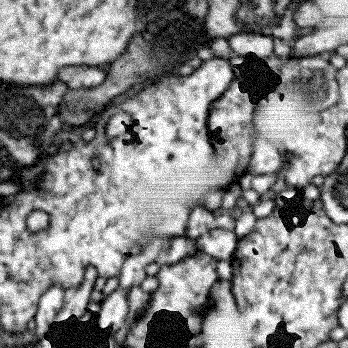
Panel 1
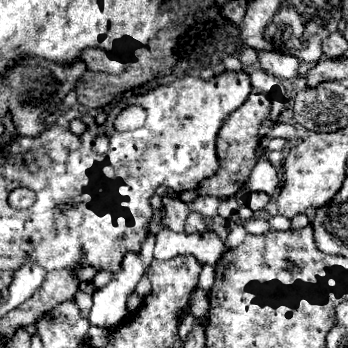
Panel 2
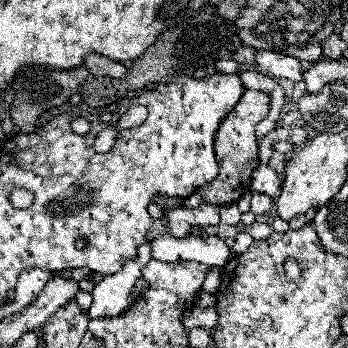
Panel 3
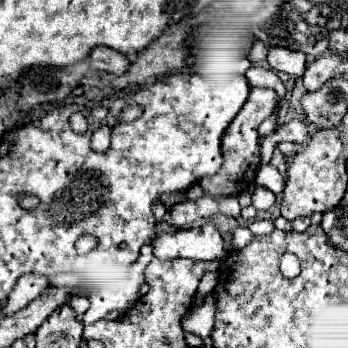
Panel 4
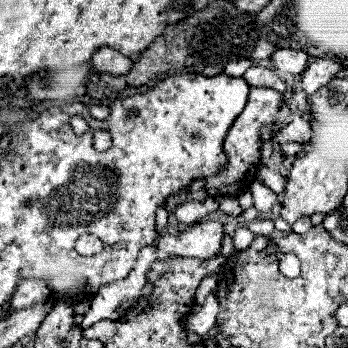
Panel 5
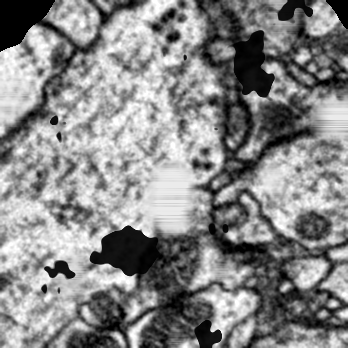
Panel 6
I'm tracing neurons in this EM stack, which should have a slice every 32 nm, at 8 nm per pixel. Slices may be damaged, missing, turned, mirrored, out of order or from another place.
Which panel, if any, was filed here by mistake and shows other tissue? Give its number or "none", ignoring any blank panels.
6

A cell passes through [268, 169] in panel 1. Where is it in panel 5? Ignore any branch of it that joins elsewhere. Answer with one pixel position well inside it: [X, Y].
[275, 182]

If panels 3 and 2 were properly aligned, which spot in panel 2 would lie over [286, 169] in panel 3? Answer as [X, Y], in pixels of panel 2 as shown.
[285, 168]

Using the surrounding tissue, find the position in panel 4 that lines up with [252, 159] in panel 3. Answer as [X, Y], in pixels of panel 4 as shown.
[254, 156]

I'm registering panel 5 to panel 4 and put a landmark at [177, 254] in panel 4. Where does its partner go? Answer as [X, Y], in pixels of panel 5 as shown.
[177, 254]

